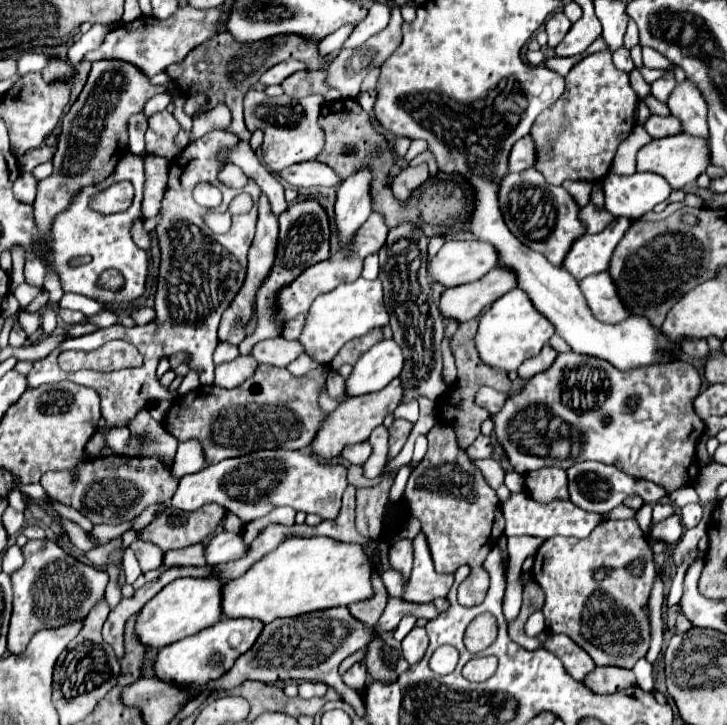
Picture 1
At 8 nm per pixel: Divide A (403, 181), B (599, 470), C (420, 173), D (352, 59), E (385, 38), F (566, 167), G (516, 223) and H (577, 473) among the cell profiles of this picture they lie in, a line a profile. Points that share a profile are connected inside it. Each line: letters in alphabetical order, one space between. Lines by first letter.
A C
B H
D E
F
G

